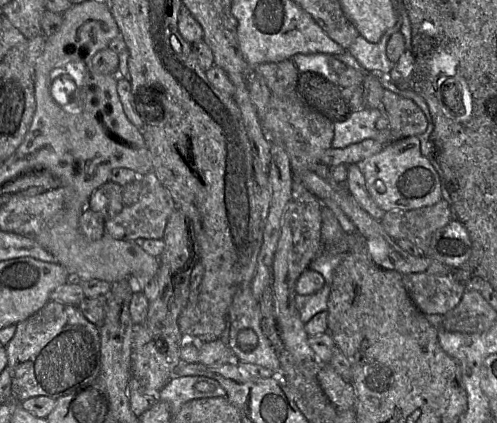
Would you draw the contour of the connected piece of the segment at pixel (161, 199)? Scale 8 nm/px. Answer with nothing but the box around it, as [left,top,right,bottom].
[104,171,176,240]

